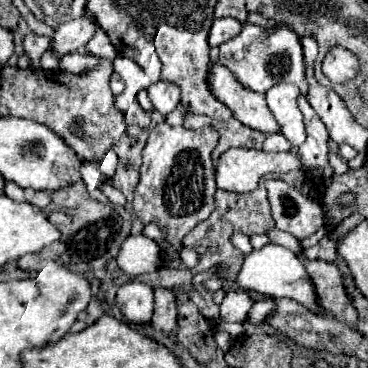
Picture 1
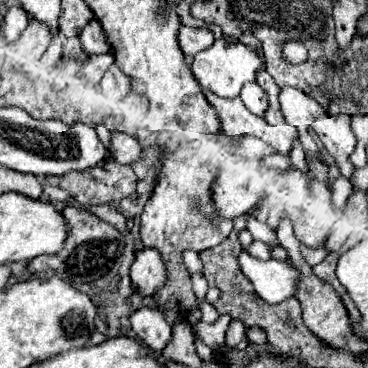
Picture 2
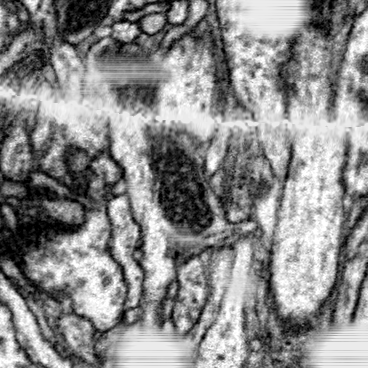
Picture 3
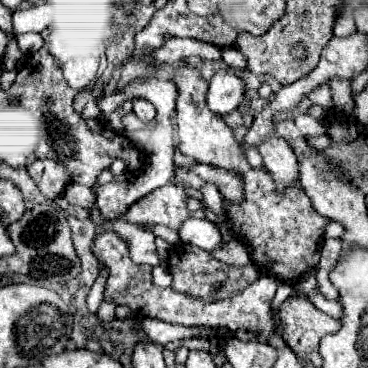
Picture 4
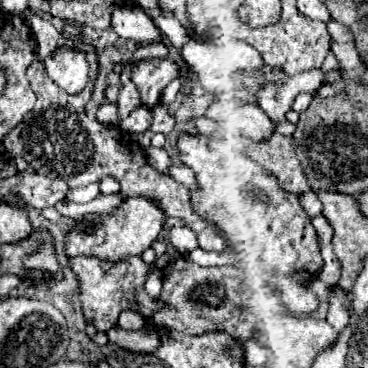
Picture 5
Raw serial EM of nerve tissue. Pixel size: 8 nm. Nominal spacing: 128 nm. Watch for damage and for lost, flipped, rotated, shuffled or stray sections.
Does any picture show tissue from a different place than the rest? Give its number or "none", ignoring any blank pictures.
3

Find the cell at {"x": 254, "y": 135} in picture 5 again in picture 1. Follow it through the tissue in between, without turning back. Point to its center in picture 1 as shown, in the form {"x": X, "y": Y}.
{"x": 293, "y": 213}

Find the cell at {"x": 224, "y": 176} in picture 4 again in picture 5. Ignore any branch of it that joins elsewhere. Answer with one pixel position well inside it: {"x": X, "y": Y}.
{"x": 159, "y": 159}

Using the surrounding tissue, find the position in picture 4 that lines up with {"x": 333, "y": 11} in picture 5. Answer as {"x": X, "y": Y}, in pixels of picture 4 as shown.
{"x": 335, "y": 20}

